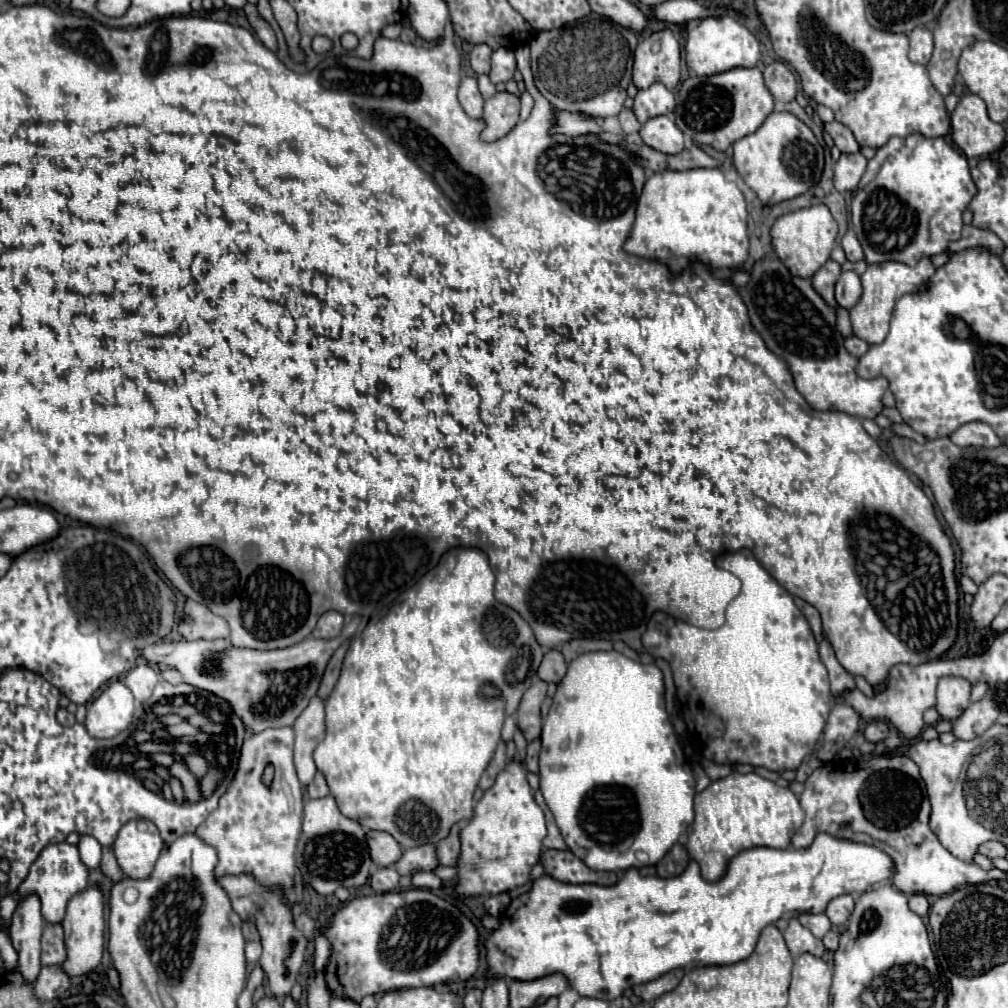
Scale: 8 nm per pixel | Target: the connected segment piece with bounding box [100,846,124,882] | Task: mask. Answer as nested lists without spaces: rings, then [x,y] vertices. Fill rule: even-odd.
[[[104,846],[104,848],[102,848],[102,862],[100,862],[100,870],[102,870],[102,874],[104,874],[104,876],[108,876],[108,878],[110,878],[110,880],[114,880],[114,882],[118,882],[118,880],[122,880],[122,878],[124,878],[124,874],[122,874],[120,866],[116,864],[116,858],[114,858],[114,852],[112,852],[112,848],[110,848],[110,846]]]

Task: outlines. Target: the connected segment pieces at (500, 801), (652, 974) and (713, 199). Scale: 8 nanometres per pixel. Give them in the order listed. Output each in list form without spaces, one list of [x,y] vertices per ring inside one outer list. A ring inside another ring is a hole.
[[[510,762],[476,804],[472,820],[460,830],[462,848],[456,862],[456,894],[464,898],[486,898],[524,886],[530,868],[540,858],[544,834],[546,822],[540,806],[532,798],[526,770],[520,762]]]
[[[816,834],[812,846],[804,848],[804,850],[794,850],[794,848],[784,848],[784,850],[776,850],[776,848],[750,848],[750,850],[742,850],[738,856],[734,856],[730,860],[730,868],[724,874],[722,880],[718,882],[706,882],[700,876],[698,864],[692,860],[688,864],[688,868],[682,872],[682,876],[674,876],[674,878],[658,878],[658,876],[640,876],[640,872],[636,868],[628,868],[624,872],[624,876],[614,884],[614,886],[598,886],[598,884],[566,884],[566,882],[558,882],[550,876],[542,876],[538,880],[534,880],[532,888],[518,896],[516,900],[512,900],[512,904],[508,906],[508,918],[502,916],[500,918],[500,926],[496,930],[490,932],[490,936],[486,938],[486,964],[488,964],[488,978],[510,978],[510,980],[536,980],[536,978],[544,978],[548,974],[560,972],[568,978],[570,986],[580,994],[580,996],[590,996],[590,998],[600,998],[600,1000],[616,1000],[618,996],[622,996],[622,992],[626,988],[632,988],[636,984],[644,984],[650,980],[656,980],[658,976],[674,970],[674,968],[700,968],[700,966],[726,966],[726,964],[734,964],[740,962],[744,958],[748,958],[754,952],[756,940],[760,936],[760,930],[768,924],[774,924],[778,918],[792,918],[798,912],[824,912],[826,904],[842,894],[850,894],[850,892],[864,892],[868,884],[874,882],[882,882],[892,878],[892,860],[880,852],[874,846],[866,846],[866,844],[856,844],[850,840],[838,840],[832,838],[830,834]]]
[[[704,168],[704,170],[664,170],[652,174],[642,190],[640,202],[636,205],[634,228],[630,238],[624,242],[624,250],[636,254],[640,258],[658,260],[668,264],[674,272],[686,268],[690,260],[702,260],[708,268],[736,268],[742,266],[748,258],[748,208],[740,188],[726,180],[718,168]]]

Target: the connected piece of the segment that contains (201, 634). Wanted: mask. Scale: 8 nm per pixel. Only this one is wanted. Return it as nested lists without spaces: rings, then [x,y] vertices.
[[[186,600],[184,612],[188,620],[178,622],[178,634],[184,640],[216,640],[216,638],[228,638],[228,624],[224,618],[210,612],[206,606]]]

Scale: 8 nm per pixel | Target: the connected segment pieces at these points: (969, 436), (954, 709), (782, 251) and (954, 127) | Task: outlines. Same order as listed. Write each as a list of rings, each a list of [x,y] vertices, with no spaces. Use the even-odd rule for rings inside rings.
[[[984,422],[964,424],[950,438],[952,438],[952,442],[956,442],[956,446],[996,448],[996,446],[1002,444],[1002,440],[996,436],[996,432],[988,424],[984,424]]]
[[[948,676],[938,682],[936,710],[942,720],[956,720],[970,706],[970,682],[964,678]]]
[[[824,204],[812,206],[812,208],[802,208],[798,212],[790,212],[780,216],[772,230],[772,246],[780,258],[780,262],[784,262],[784,266],[788,266],[790,274],[796,274],[800,278],[812,278],[814,272],[824,266],[824,262],[830,258],[830,252],[834,248],[836,236],[838,236],[838,224],[832,218],[830,210]],[[796,260],[798,260],[798,272],[796,272]]]
[[[964,94],[950,114],[950,140],[968,158],[994,154],[1004,142],[1004,128],[988,118],[980,96]]]

